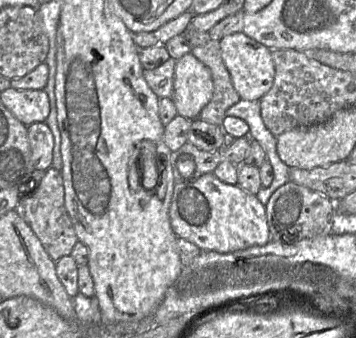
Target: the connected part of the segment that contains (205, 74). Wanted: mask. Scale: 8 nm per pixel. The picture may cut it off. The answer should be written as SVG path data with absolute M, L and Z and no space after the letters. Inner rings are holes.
M192 52L177 59L174 72L173 94L178 115L197 119L201 110L213 96L210 69Z

